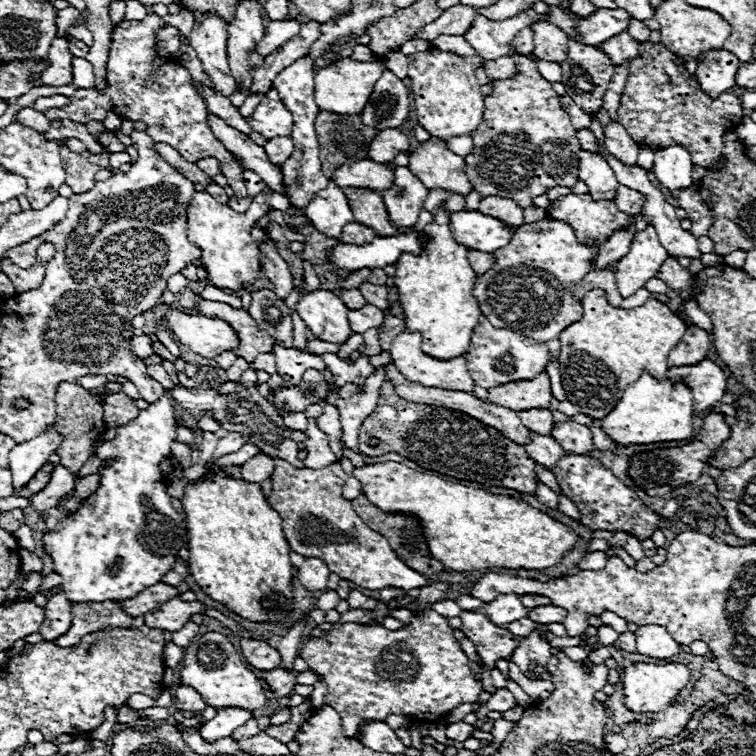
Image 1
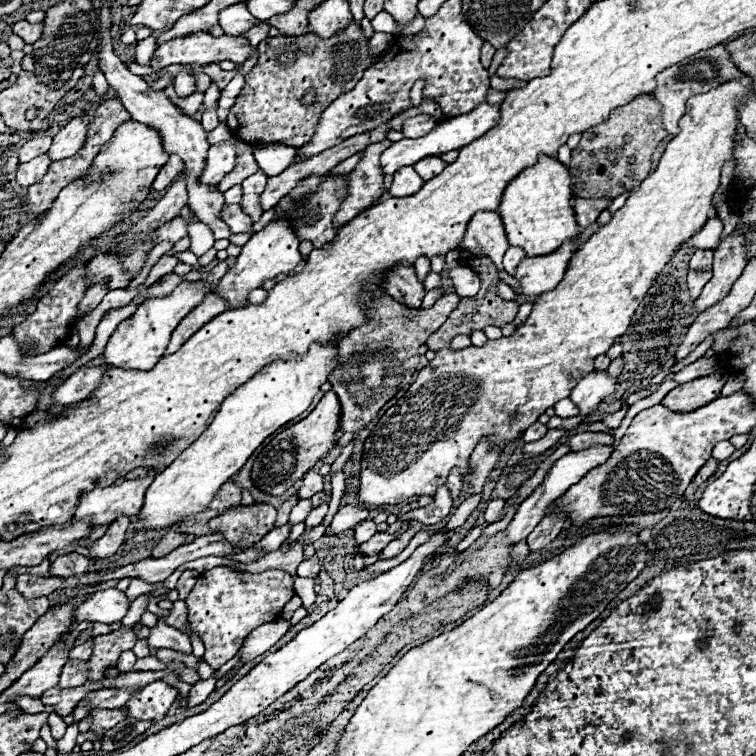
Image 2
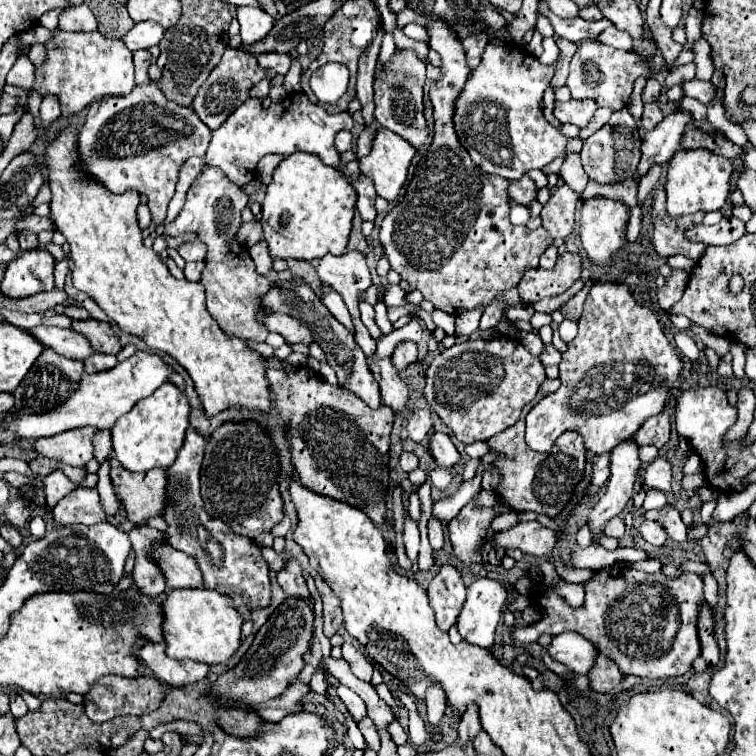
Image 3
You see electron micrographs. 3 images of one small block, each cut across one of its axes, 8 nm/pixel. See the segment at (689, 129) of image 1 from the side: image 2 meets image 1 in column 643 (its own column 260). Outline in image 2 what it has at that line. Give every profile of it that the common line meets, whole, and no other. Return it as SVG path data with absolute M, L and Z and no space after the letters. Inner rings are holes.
M350 22L348 28L344 28L342 32L336 32L330 38L320 38L314 32L306 32L302 36L274 36L274 38L262 40L258 44L258 62L246 74L246 84L226 118L232 134L250 144L280 142L286 146L300 148L314 134L320 112L342 92L354 88L354 84L362 78L370 62L368 50L370 50L370 40L364 38L358 22Z

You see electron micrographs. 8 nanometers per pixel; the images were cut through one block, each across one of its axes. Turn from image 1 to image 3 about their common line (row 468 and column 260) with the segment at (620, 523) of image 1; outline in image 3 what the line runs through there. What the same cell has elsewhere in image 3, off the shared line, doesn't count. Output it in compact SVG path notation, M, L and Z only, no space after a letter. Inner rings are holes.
M188 428L184 444L178 450L176 462L166 470L168 484L166 484L162 518L166 520L168 530L164 532L164 540L176 550L182 550L184 554L196 558L196 564L204 576L202 588L218 590L220 594L230 596L236 610L240 610L242 606L248 608L250 612L256 608L266 608L272 602L270 568L262 558L260 548L248 538L234 534L222 520L210 518L202 510L200 464L204 456L204 446L206 440Z

